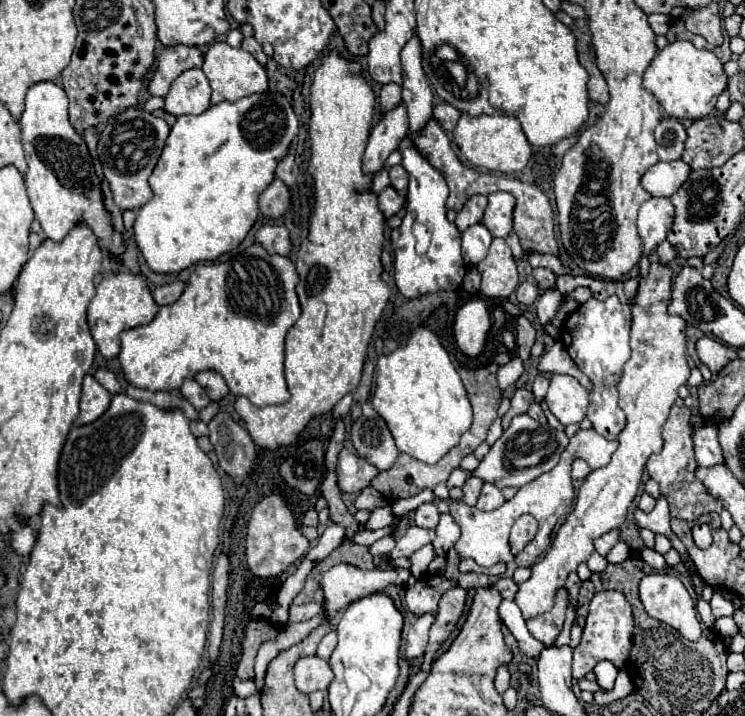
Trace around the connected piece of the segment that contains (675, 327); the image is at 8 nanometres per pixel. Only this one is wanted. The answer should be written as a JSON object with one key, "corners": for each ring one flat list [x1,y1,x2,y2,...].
{"corners":[[656,247,648,253,650,273,648,277,638,275,638,291,632,301,632,331,630,331,630,347,632,357,622,369,622,377,618,381,620,407,626,413,628,425,618,435,618,449,614,451,610,463,606,467,594,469,580,485,576,505,568,519,558,529,550,551,542,561,532,567,532,575,526,583,518,585,514,595,514,603,518,603,524,621,542,615,552,609,556,591,564,587,566,577,576,571,576,567,588,561,594,551,592,541,614,527,620,527,626,519,628,507,636,497,638,485,642,481,644,465,650,455,660,451,662,447,662,425,678,399,678,387,686,383,690,375,688,359,686,359,686,321,678,315,668,313,670,291,672,291,672,269,664,265,656,253]]}

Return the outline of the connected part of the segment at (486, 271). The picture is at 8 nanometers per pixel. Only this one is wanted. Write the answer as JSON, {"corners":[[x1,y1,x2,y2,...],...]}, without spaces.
{"corners":[[503,238,493,239,488,255,476,267,482,275,480,293,486,297,506,299,518,287,516,261]]}

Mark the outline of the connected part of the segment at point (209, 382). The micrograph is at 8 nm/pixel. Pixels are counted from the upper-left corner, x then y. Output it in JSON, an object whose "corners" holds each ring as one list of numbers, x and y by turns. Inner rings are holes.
{"corners":[[200,371,200,373,196,373,194,379,206,389,206,393,212,401,220,401,228,395,228,385,224,383,222,375,216,371]]}

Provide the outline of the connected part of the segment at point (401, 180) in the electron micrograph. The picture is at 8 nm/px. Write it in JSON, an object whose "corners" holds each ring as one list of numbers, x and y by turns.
{"corners":[[402,165,390,167,390,185,396,187,396,189,404,195,404,191,406,191,406,187,408,187,408,173,404,171]]}

